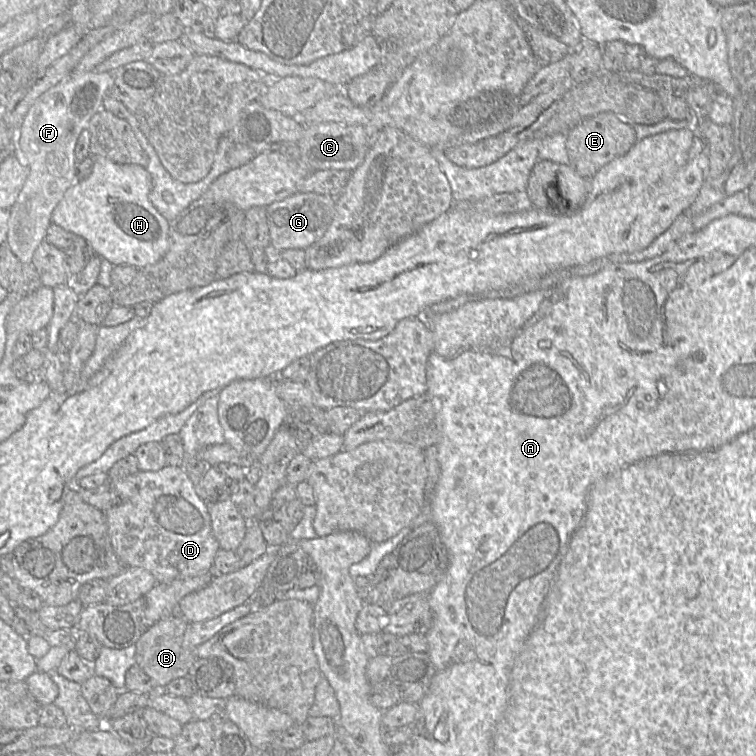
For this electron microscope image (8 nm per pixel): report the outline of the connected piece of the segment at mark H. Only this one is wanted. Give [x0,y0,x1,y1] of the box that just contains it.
[52,156,169,268]

